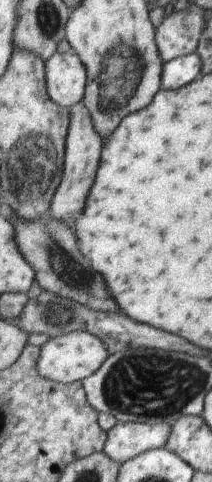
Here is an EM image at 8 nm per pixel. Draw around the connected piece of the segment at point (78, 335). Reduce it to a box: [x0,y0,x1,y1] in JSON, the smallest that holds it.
[37,330,107,384]

